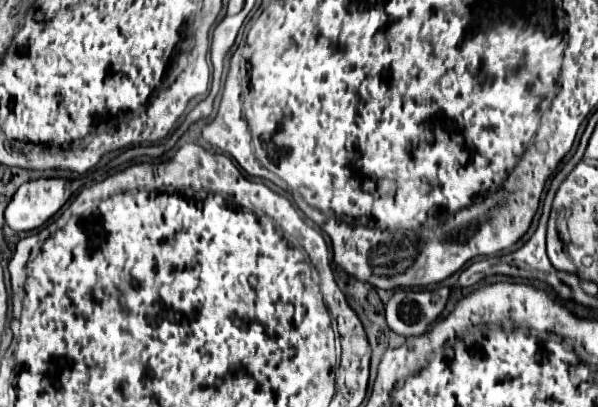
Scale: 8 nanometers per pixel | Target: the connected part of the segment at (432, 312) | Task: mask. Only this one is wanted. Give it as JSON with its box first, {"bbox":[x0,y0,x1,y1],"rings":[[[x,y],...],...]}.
{"bbox":[386,287,448,335],"rings":[[[448,287],[434,289],[432,293],[398,289],[386,303],[386,323],[398,335],[422,335],[440,317],[444,311],[440,305],[444,305],[448,297]]]}

